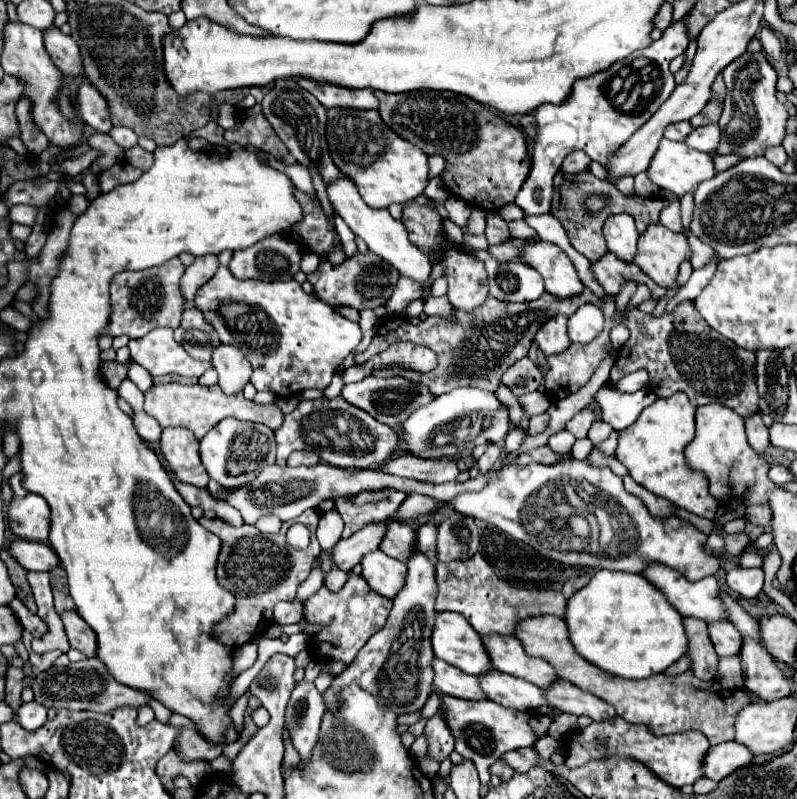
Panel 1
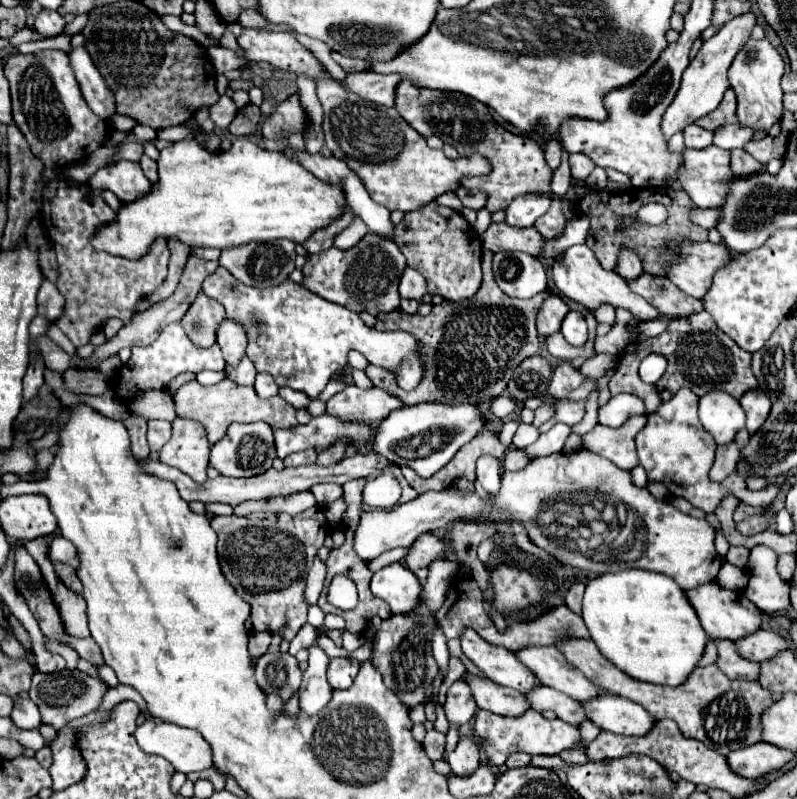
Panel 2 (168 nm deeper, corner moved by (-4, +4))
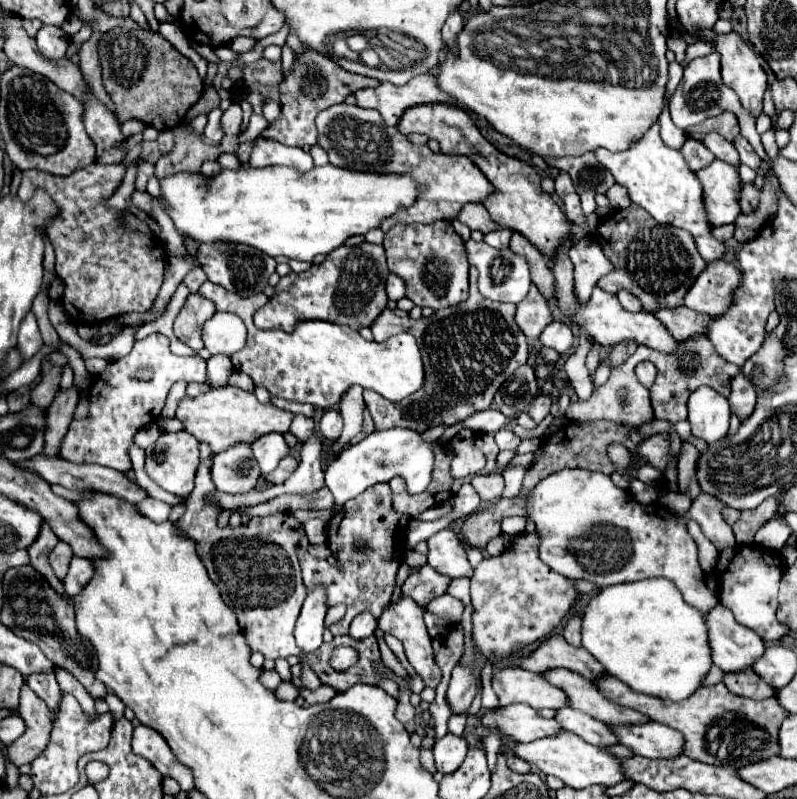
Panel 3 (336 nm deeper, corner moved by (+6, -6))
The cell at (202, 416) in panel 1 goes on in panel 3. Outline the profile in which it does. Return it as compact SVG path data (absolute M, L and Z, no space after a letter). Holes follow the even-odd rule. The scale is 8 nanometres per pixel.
M224 386L218 390L208 390L198 398L182 398L176 410L176 418L184 424L186 432L190 432L198 442L206 442L212 454L218 454L234 442L254 442L270 432L286 434L294 416L276 408L274 404L258 402L258 398L250 392L244 392L234 386Z

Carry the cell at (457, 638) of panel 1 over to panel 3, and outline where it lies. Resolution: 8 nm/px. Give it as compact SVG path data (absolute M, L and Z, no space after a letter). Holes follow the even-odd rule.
M494 666L492 688L500 700L500 706L524 702L540 712L542 708L558 710L568 704L562 690L544 682L540 674L534 674L522 668Z

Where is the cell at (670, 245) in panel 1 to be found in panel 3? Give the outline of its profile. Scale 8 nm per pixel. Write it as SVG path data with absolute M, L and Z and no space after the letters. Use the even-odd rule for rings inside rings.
M714 260L706 264L706 270L698 274L692 288L684 296L684 306L702 314L722 314L730 304L730 294L740 282L740 270L726 260Z

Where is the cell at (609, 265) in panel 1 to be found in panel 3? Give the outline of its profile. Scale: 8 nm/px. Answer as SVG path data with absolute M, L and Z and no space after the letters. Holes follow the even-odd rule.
M676 306L676 308L660 308L658 312L654 312L654 316L668 328L668 332L676 338L688 338L690 334L704 334L706 326L710 322L710 316L694 312L686 306Z

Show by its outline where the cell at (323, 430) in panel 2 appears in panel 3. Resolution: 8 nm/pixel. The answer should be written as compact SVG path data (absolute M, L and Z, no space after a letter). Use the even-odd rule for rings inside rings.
M266 434L266 436L258 438L252 444L252 450L260 464L262 474L270 474L272 470L276 470L278 462L290 454L290 448L282 434Z

